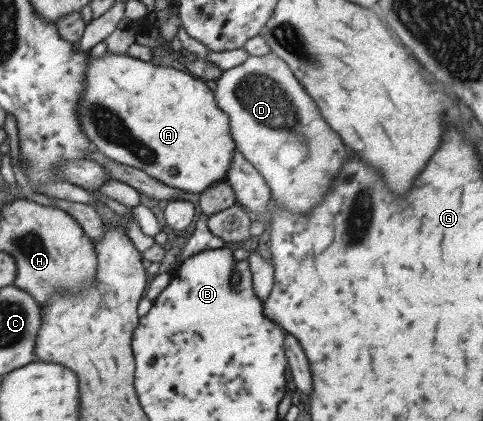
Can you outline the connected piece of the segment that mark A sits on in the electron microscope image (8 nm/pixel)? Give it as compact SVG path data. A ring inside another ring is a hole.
M103 52L100 57L87 55L83 73L83 95L77 103L81 130L93 147L118 164L137 168L154 180L191 193L201 193L209 185L226 182L235 142L229 133L227 114L215 103L213 92L202 79L169 66L152 65L129 55Z

